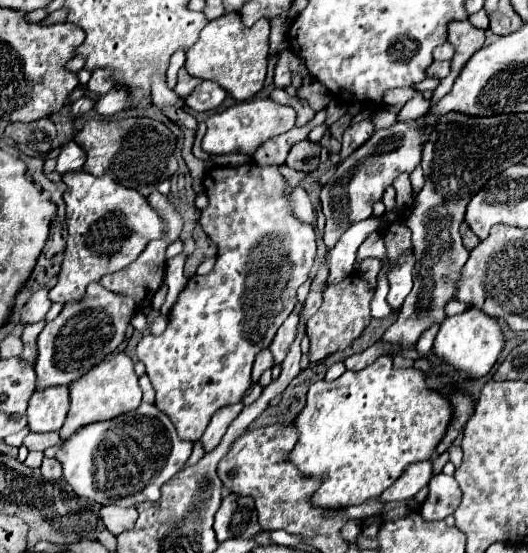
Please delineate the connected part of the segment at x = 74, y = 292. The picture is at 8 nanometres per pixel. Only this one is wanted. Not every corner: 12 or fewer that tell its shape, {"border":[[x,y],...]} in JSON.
{"border":[[62,175],[68,241],[50,301],[124,269],[166,219],[108,175]]}

